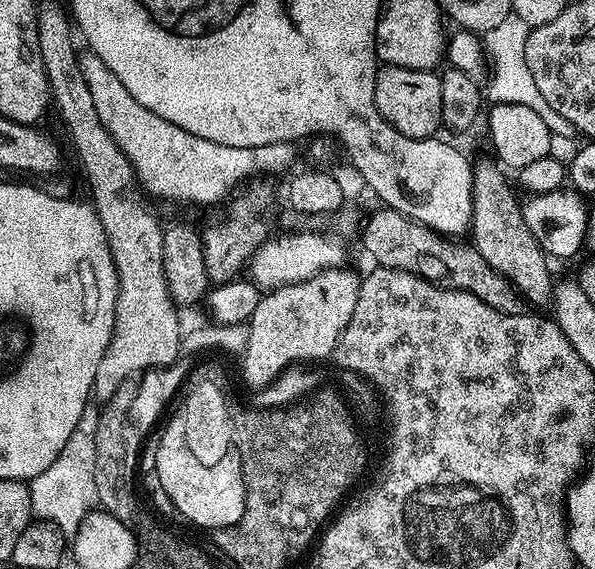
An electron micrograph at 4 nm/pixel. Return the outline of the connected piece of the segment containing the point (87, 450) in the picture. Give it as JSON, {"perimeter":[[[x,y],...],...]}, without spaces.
{"perimeter":[[[92,431],[73,432],[71,438],[67,438],[63,450],[59,450],[59,458],[55,458],[55,462],[51,462],[43,474],[28,481],[34,517],[52,521],[66,534],[76,532],[86,513],[92,511],[97,504],[96,473],[95,438]]]}

